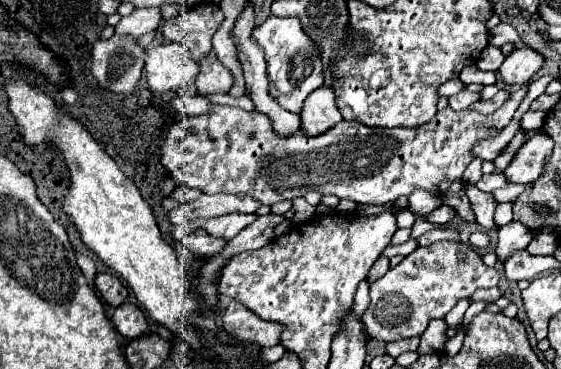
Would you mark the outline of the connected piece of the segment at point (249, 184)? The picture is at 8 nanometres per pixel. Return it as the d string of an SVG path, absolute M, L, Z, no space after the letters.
M527 87L517 89L511 99L493 115L481 115L477 111L455 111L451 107L445 107L437 111L437 115L429 123L413 129L385 129L367 127L359 121L341 121L317 139L309 139L301 135L301 131L297 131L297 135L289 139L281 139L279 135L273 135L273 129L269 127L269 119L265 119L265 115L257 115L257 111L243 111L239 107L213 105L211 113L189 117L169 131L163 143L161 163L181 185L197 187L203 193L247 193L255 199L261 199L263 205L295 199L299 195L305 195L309 189L317 189L323 195L331 193L339 199L351 199L361 205L387 205L401 195L409 197L415 189L425 189L443 199L449 187L455 181L463 179L463 171L475 159L473 145L481 139L497 137L509 125L525 93Z

